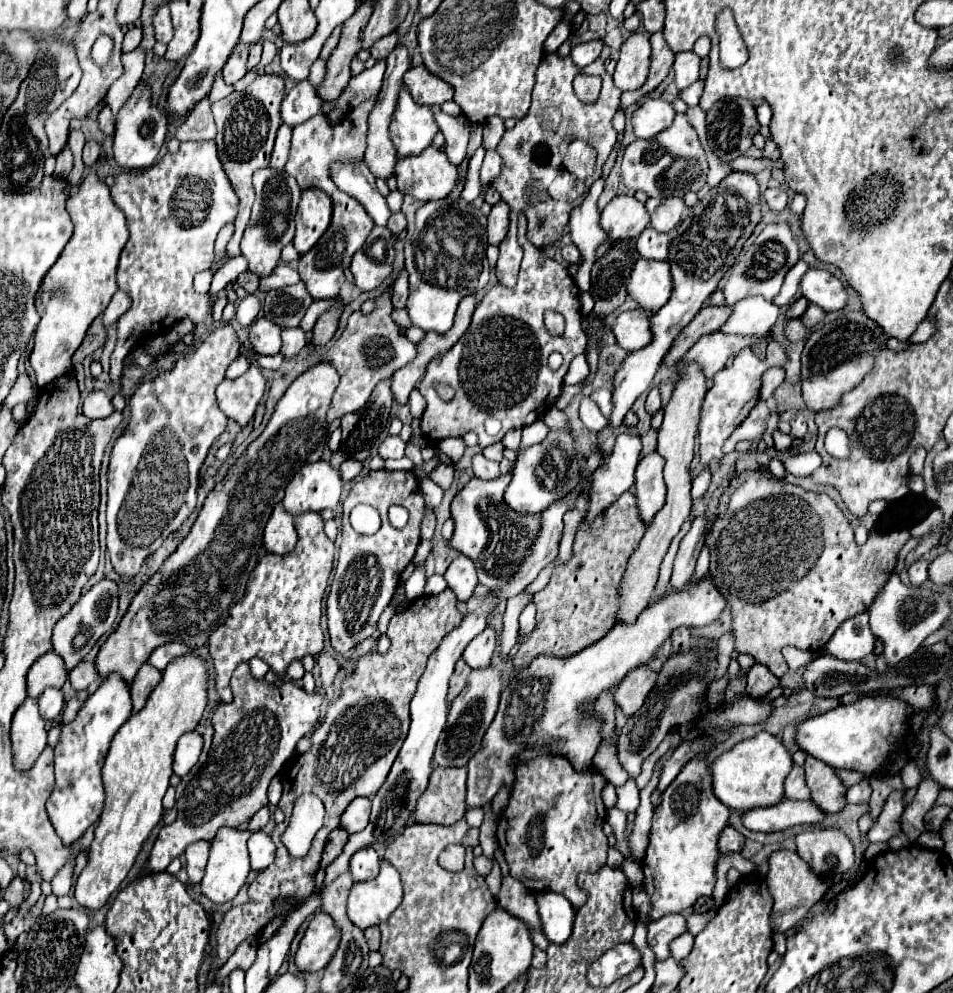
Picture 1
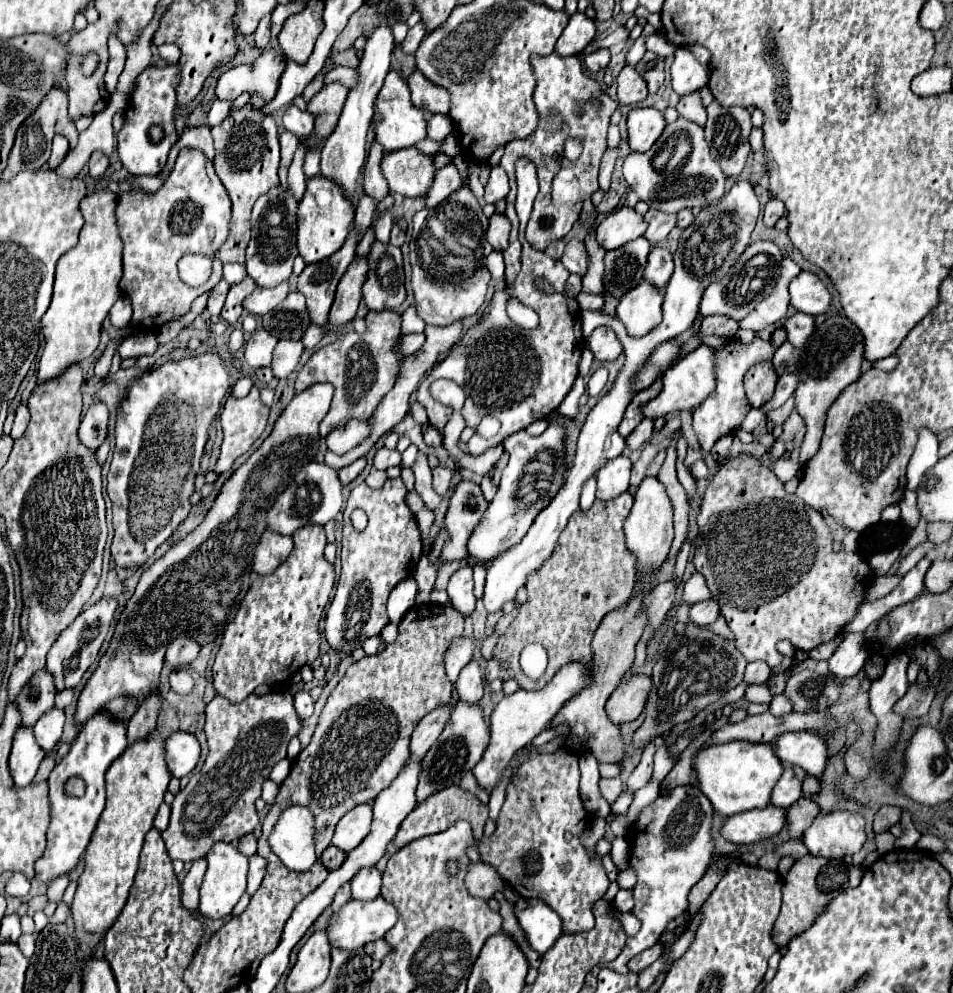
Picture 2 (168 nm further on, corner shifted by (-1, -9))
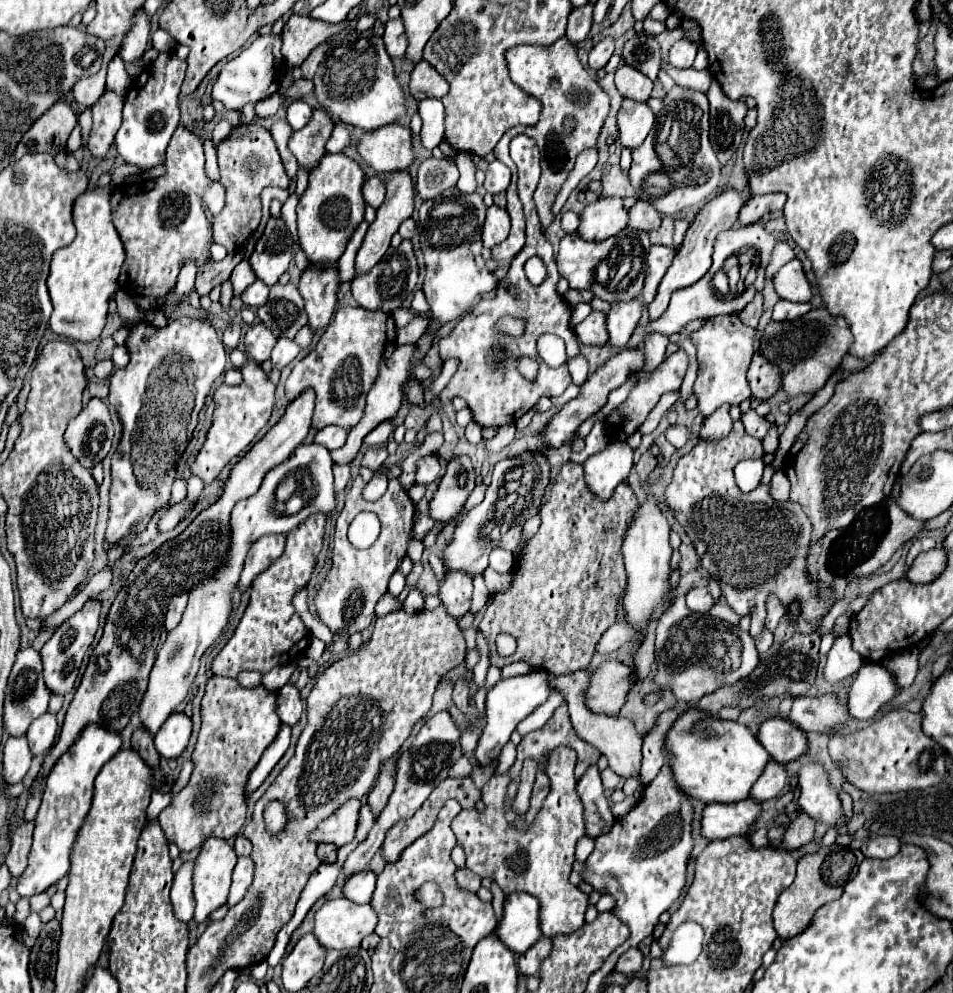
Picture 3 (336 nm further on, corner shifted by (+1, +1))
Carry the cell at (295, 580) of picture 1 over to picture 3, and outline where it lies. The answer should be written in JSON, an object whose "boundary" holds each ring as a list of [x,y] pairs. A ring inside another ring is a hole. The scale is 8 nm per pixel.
{"boundary":[[[316,513],[298,523],[288,535],[286,535],[286,549],[282,557],[278,557],[270,569],[260,573],[252,583],[250,603],[240,619],[240,625],[236,627],[232,639],[224,645],[224,649],[216,655],[212,661],[212,673],[224,675],[224,677],[238,677],[242,671],[258,671],[268,673],[276,665],[284,665],[290,661],[298,661],[304,651],[292,651],[294,647],[306,647],[308,631],[298,617],[298,613],[292,607],[294,595],[304,589],[304,585],[310,581],[316,555],[320,553],[325,533],[324,515]]]}

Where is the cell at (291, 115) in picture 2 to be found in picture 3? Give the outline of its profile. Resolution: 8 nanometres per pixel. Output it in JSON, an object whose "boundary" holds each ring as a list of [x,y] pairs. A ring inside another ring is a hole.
{"boundary":[[[300,99],[292,101],[292,103],[288,105],[286,113],[288,113],[288,123],[290,123],[290,127],[292,127],[294,131],[302,129],[302,127],[312,119],[312,107],[310,107],[306,101],[300,101]]]}

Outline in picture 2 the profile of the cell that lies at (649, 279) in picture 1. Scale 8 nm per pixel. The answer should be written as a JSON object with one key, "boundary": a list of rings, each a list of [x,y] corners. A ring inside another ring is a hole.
{"boundary":[[[642,279],[620,299],[616,315],[626,325],[630,337],[642,337],[660,323],[662,295],[662,289],[648,283],[648,279]]]}

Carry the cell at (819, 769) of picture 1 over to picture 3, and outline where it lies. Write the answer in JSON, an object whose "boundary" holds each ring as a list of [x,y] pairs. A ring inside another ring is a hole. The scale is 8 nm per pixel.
{"boundary":[[[798,813],[784,835],[784,845],[790,849],[800,849],[808,845],[814,839],[814,825],[816,821],[812,821],[812,817],[808,817],[806,813]]]}

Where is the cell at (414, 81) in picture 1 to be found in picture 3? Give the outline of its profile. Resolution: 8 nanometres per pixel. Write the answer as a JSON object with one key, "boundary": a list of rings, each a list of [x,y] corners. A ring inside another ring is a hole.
{"boundary":[[[420,61],[410,73],[410,95],[416,101],[428,99],[428,97],[442,99],[448,93],[448,87],[450,87],[448,81],[440,77],[440,73],[434,71],[434,67],[428,65],[426,61]]]}

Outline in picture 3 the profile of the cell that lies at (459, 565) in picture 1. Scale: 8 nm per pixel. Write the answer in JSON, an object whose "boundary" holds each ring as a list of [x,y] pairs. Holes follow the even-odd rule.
{"boundary":[[[448,573],[440,585],[440,601],[450,617],[464,617],[472,601],[472,577],[466,577],[466,573]]]}

